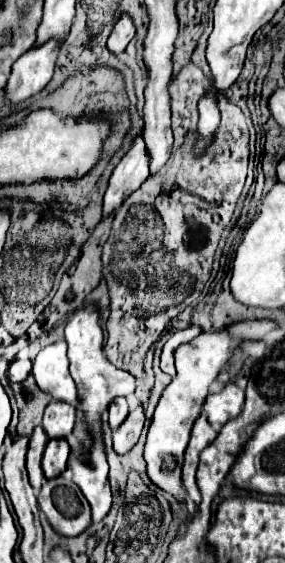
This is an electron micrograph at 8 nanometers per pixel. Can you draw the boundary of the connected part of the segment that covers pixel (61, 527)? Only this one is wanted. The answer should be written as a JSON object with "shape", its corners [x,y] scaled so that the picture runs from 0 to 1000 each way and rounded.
{"shape":[[[221,845],[158,856],[137,877],[137,895],[179,938],[214,952],[277,952],[319,931],[312,892],[270,860]]]}

